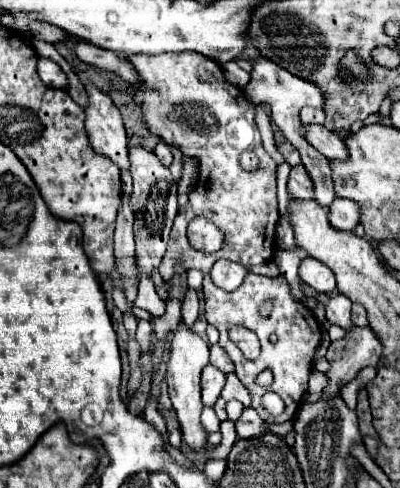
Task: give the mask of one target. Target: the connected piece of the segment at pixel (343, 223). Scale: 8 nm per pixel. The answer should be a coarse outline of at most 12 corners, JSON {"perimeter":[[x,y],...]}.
{"perimeter":[[335,199],[329,221],[335,229],[353,231],[361,207],[351,199]]}

